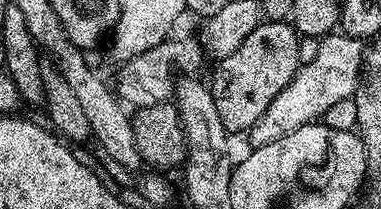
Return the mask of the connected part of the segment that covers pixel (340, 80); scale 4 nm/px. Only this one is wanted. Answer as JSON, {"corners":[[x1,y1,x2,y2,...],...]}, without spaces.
{"corners":[[332,33,323,36,319,43,317,57,300,66,293,81,289,81,289,85,285,85,285,89,281,89,281,93,273,97,273,105,269,105,269,109,251,127,249,138,252,148,269,145,269,141,278,141,285,137,285,133,301,129,301,125,322,120,325,109,337,105,337,101,345,101,354,96,359,71,363,68,364,40,342,33]]}

